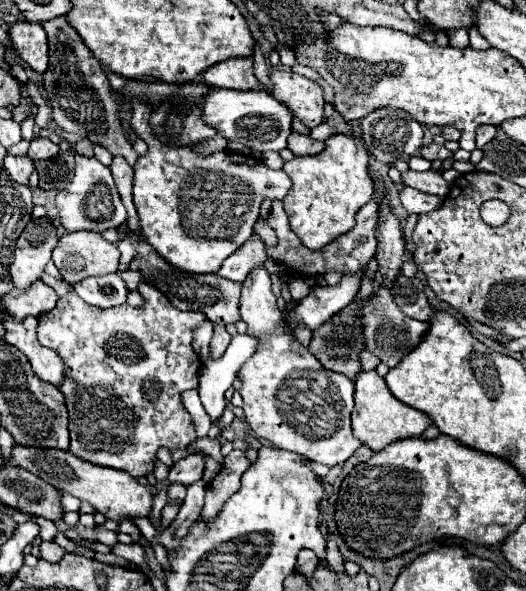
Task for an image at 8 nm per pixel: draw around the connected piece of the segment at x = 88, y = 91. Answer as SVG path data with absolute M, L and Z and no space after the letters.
M65 16L49 20L43 28L49 36L49 68L43 74L43 86L53 106L53 122L65 132L87 136L93 144L107 148L111 154L121 154L133 166L139 156L121 132L119 104L115 102L111 84L101 64L91 56L89 48L79 40L79 34L67 24Z

